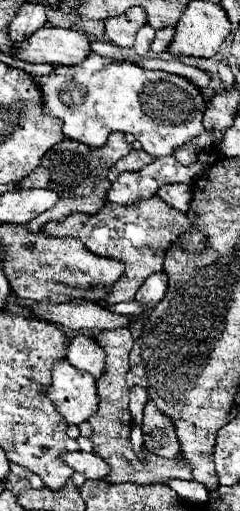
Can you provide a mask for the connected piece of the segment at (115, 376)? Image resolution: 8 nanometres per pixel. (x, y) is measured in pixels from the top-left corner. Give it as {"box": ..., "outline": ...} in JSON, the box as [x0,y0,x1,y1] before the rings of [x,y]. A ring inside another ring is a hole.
{"box":[89,328,193,484],"outline":[[[119,328],[119,330],[103,330],[97,334],[97,342],[103,346],[105,354],[107,354],[107,362],[105,362],[105,374],[103,378],[99,378],[97,382],[97,394],[99,394],[99,408],[95,412],[95,416],[89,418],[89,424],[93,426],[93,452],[99,454],[107,466],[111,468],[111,472],[105,476],[107,482],[119,484],[119,482],[135,482],[135,484],[157,484],[157,482],[169,482],[169,480],[193,480],[193,468],[187,460],[183,460],[181,456],[177,458],[161,458],[151,454],[145,446],[143,446],[143,454],[145,454],[145,462],[137,458],[137,454],[133,452],[133,444],[131,444],[131,428],[133,428],[133,418],[127,406],[129,400],[129,386],[125,384],[125,374],[129,370],[129,352],[133,348],[133,334],[129,328]]]}

